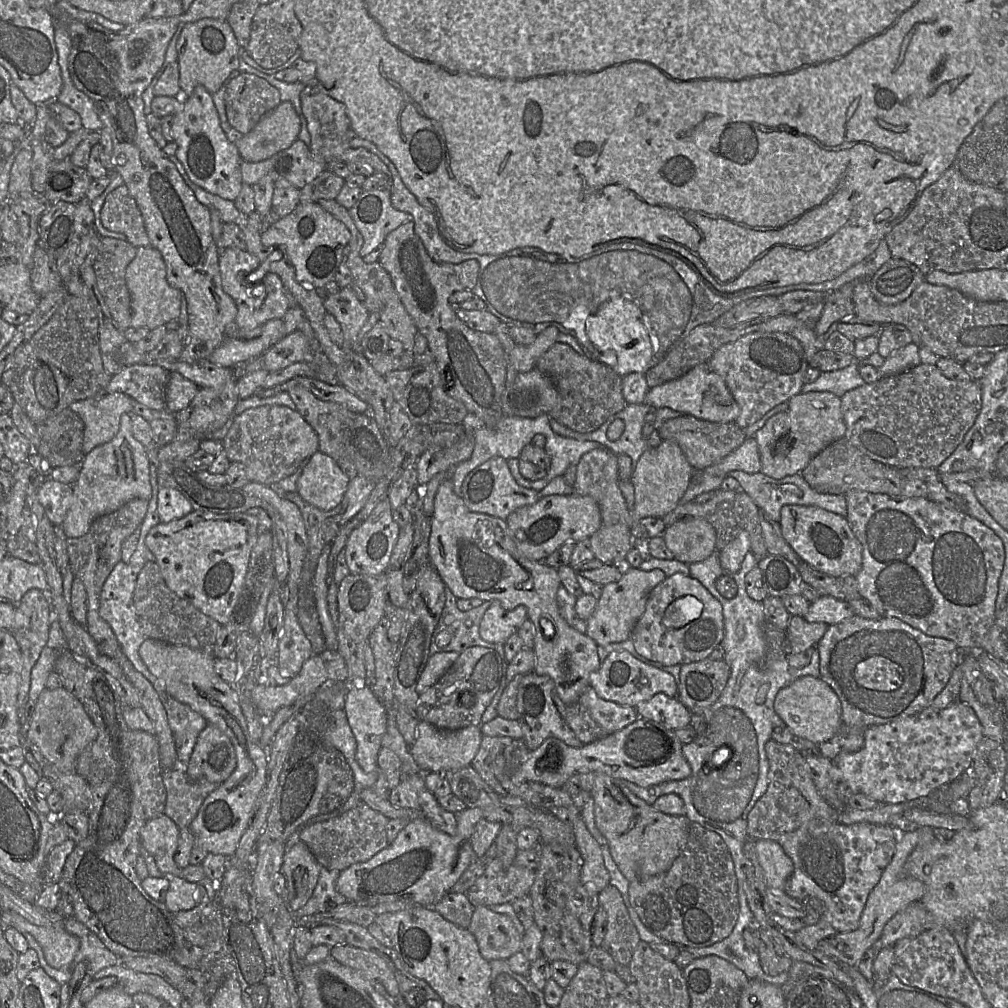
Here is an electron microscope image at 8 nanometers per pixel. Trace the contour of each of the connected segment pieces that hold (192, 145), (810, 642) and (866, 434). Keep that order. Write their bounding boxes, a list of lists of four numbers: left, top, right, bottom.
[[173,85,242,201],[786,616,828,655],[841,364,982,469]]

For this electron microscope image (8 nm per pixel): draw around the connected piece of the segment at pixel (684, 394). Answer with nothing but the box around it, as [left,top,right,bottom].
[643,363,740,423]

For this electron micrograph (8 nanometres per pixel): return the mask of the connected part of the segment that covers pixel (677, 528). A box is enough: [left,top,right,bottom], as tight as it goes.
[662,519,715,565]

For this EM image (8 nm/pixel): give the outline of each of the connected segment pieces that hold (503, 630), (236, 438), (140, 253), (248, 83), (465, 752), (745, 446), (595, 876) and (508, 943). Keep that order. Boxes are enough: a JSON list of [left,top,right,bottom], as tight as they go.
[[479,600,526,644],[222,405,319,486],[125,246,182,330],[225,73,281,134],[410,721,482,772],[705,437,761,477],[568,805,610,893],[467,907,522,961]]

